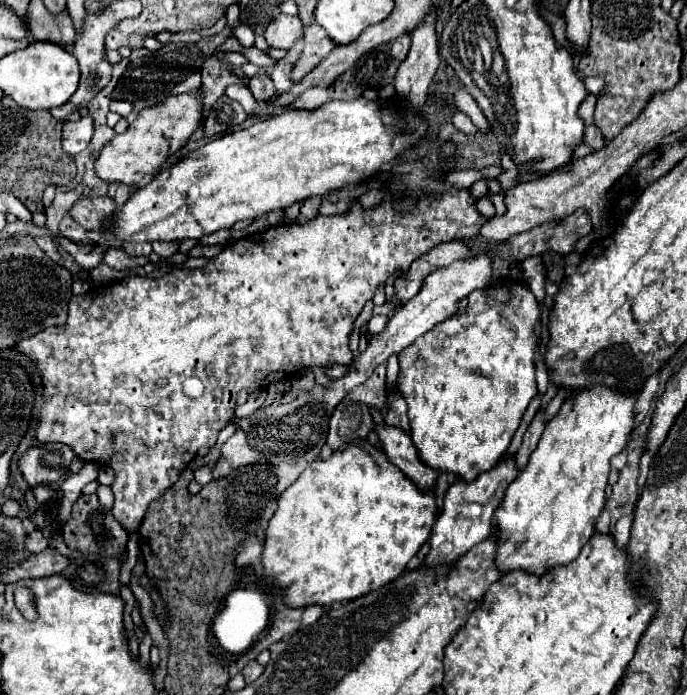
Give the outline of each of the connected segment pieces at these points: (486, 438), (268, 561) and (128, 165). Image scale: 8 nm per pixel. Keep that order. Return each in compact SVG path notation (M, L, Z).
M508 279L502 283L510 287L510 303L498 303L484 291L474 291L468 295L468 305L464 309L444 323L438 323L398 355L398 391L408 403L412 443L420 449L420 461L436 471L454 473L466 483L474 481L502 459L530 399L538 393L534 379L536 369L532 363L538 345L534 335L534 325L540 319L538 301L522 281Z
M352 443L344 451L334 451L326 461L314 461L314 463L310 463L304 469L304 473L278 497L278 509L276 509L274 517L270 519L268 529L266 529L266 541L264 541L264 551L262 551L262 567L264 567L262 585L270 585L270 587L280 589L284 605L288 605L292 609L296 609L296 607L308 607L312 603L320 605L320 607L326 607L326 605L330 605L334 601L352 601L356 597L362 597L364 593L370 593L372 589L380 589L386 583L394 581L406 569L406 563L428 541L434 521L436 521L434 491L426 491L426 493L418 491L418 487L408 477L404 477L404 473L400 469L396 469L394 465L390 465L390 461L386 459L386 455L382 451L374 449L374 457L372 457L366 449L362 449L360 445Z
M200 91L168 97L164 103L156 107L146 107L140 111L138 119L128 127L126 133L116 135L100 151L100 157L96 159L96 165L94 165L94 173L106 183L144 187L160 171L166 159L188 143L190 135L198 129L200 121L202 121L202 93Z

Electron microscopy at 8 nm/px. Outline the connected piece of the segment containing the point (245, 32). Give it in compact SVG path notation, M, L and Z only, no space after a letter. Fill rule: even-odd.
M238 25L238 27L234 29L234 35L236 35L236 39L240 41L240 45L242 45L244 49L254 47L254 33L252 33L252 29L248 29L248 25Z

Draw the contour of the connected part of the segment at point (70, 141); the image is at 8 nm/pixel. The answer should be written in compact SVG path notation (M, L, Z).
M82 115L76 121L66 121L62 129L62 147L66 153L78 155L84 151L92 139L94 133L94 121L90 115Z

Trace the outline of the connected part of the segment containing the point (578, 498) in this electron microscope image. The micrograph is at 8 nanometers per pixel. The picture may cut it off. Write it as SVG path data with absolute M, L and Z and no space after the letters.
M604 385L584 389L584 393L578 393L576 397L564 401L562 409L546 425L526 469L508 485L504 501L500 503L500 509L496 509L494 529L498 533L498 551L494 563L502 575L520 569L530 575L542 577L544 573L560 565L568 565L578 557L584 543L592 537L594 523L604 509L610 457L624 451L634 429L634 403L636 395L624 397L624 393L616 393L614 389L606 389Z

